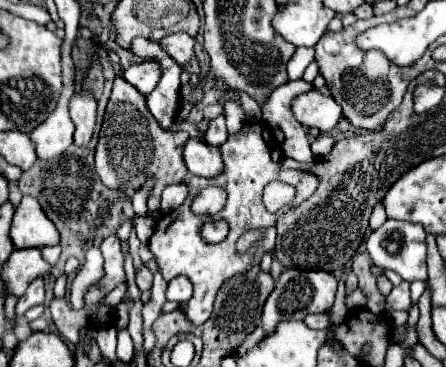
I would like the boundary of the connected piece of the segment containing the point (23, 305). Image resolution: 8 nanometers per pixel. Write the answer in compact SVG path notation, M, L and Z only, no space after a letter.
M40 278L40 280L34 280L28 286L26 294L18 300L18 304L16 304L16 316L24 316L26 310L30 310L32 306L38 306L42 302L44 302L44 280Z

